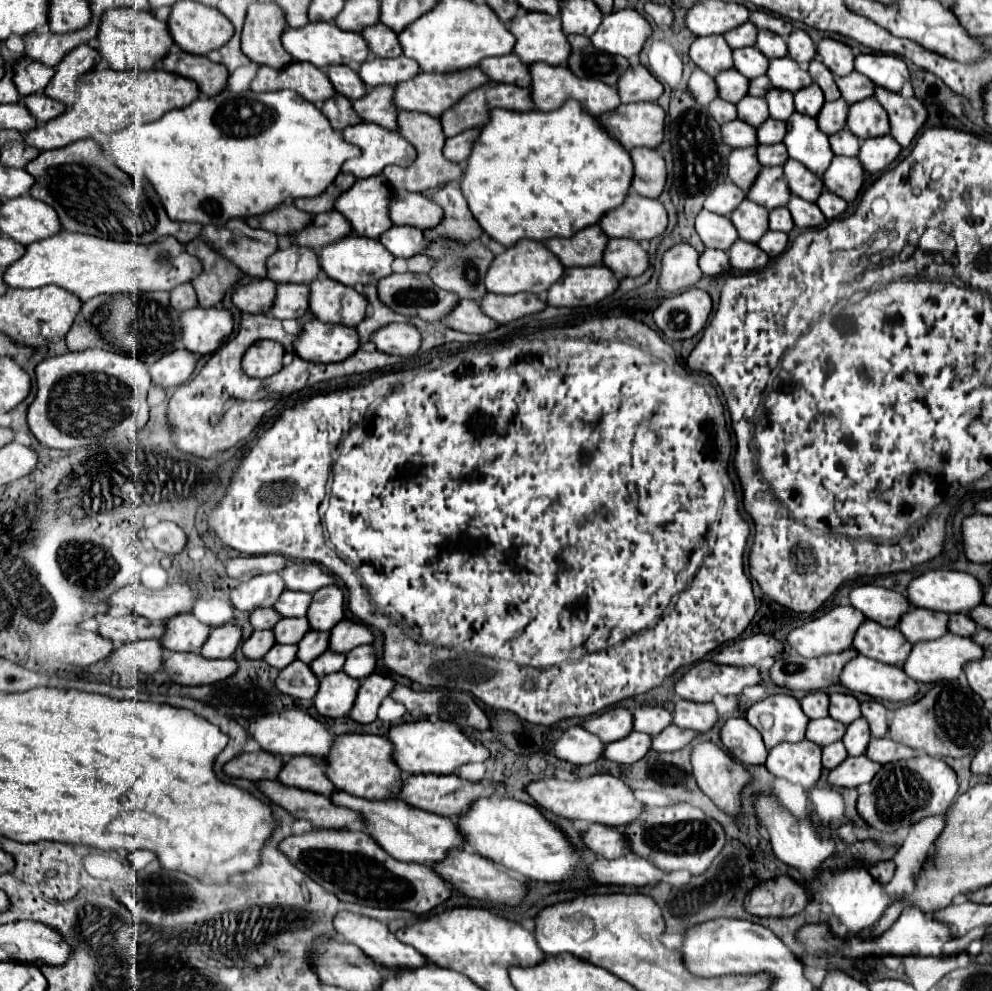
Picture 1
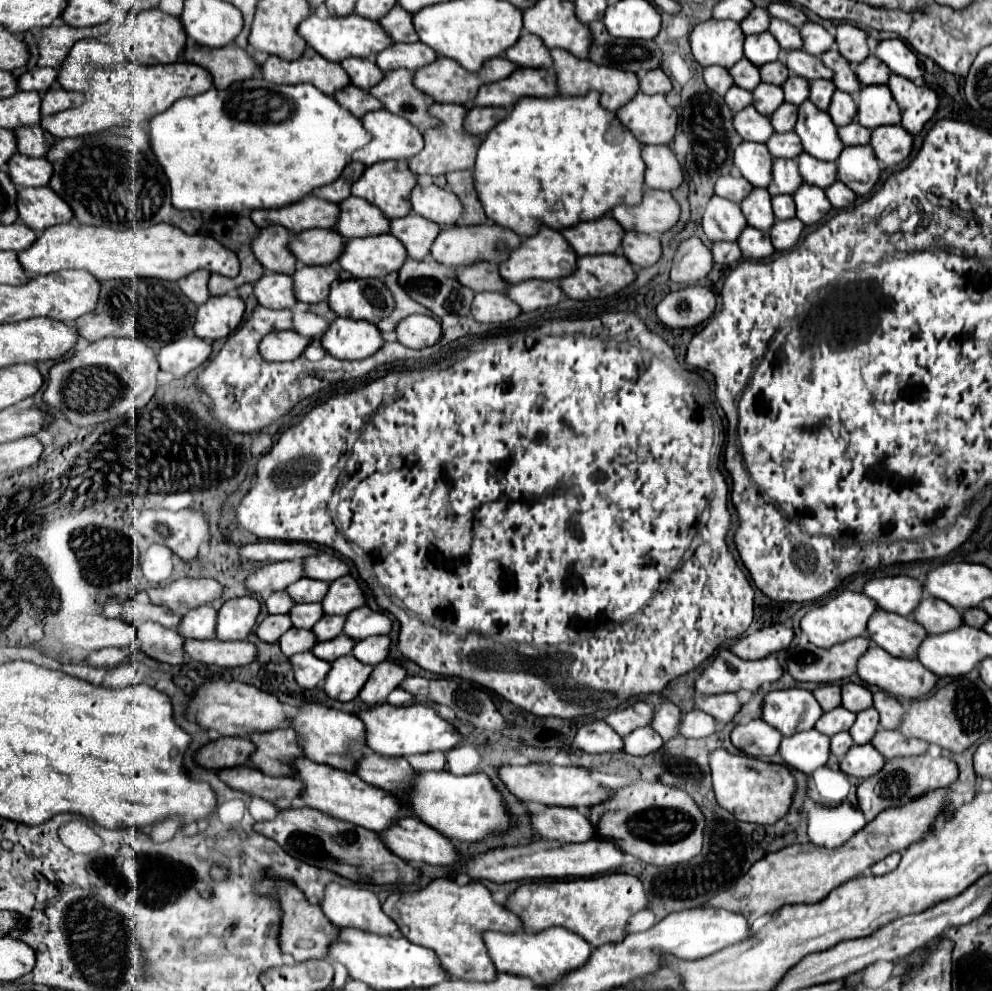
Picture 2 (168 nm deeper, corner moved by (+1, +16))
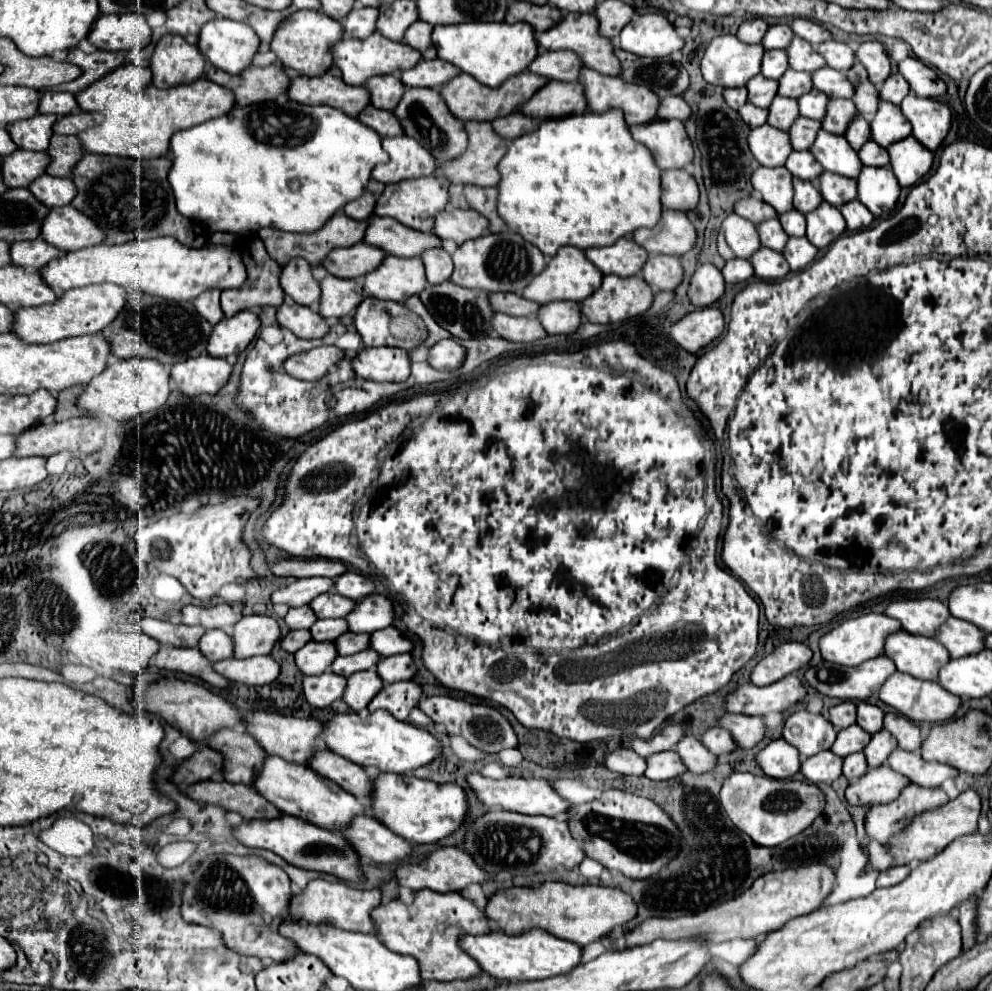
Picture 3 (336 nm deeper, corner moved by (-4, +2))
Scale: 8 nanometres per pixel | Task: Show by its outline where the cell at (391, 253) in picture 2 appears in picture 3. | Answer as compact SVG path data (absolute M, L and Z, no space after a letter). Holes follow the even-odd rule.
M390 254L374 272L362 278L362 286L374 298L404 302L426 288L424 264L420 258L398 258Z

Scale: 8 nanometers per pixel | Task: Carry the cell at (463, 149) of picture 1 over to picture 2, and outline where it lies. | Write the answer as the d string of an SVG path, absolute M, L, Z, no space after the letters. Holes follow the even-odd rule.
M471 108L465 118L465 132L473 136L483 136L485 132L489 132L489 128L493 128L493 124L497 124L497 120L503 120L505 114L505 108Z

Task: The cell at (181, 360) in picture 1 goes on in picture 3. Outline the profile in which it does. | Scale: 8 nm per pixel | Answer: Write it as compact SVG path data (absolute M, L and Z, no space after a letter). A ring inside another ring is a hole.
M202 354L172 366L172 380L182 394L216 394L228 380L232 366L224 358Z

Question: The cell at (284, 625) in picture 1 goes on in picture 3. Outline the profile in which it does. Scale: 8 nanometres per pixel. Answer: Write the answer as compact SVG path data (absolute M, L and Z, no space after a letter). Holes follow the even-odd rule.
M316 620L316 624L310 628L312 638L318 642L324 640L338 640L342 634L348 632L348 622L346 620Z

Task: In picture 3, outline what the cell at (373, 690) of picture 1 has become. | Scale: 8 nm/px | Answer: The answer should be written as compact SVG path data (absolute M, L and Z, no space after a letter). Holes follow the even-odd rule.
M412 680L410 682L394 682L394 684L386 684L374 696L374 700L368 704L368 710L374 712L378 708L384 708L390 714L394 714L394 718L406 722L412 708L418 706L420 698L422 698L420 684L416 684Z

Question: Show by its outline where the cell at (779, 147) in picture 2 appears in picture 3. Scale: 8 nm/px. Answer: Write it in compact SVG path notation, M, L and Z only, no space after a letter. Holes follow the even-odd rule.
M792 152L788 162L786 162L786 168L796 178L810 180L810 182L814 182L824 172L822 164L812 156L812 152Z

